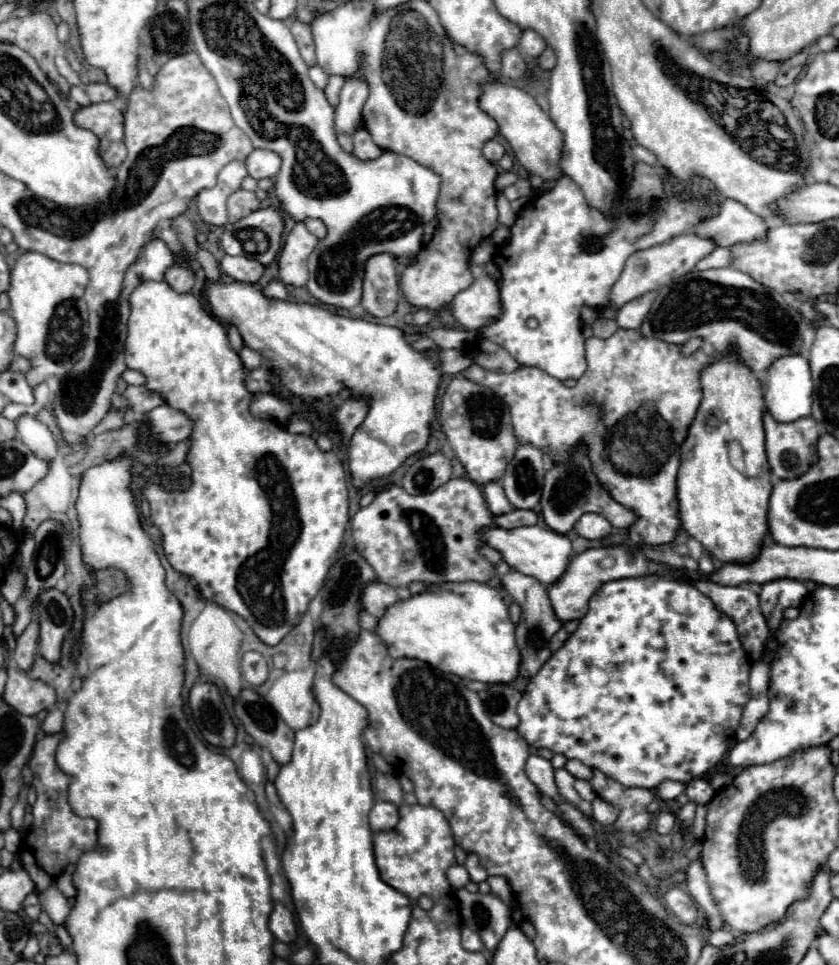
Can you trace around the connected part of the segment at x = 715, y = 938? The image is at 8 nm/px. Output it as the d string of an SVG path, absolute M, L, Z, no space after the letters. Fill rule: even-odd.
M723 928L723 930L711 932L709 938L707 938L707 942L713 944L713 946L717 946L717 948L723 948L723 946L727 946L733 938L735 938L735 934L733 934L731 930L725 930L725 928Z

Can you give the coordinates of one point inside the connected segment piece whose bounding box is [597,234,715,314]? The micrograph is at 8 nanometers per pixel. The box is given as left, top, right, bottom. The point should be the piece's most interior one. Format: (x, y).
(647, 270)

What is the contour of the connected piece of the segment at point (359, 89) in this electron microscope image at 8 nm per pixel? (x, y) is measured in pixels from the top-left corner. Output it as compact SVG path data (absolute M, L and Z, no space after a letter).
M355 76L347 78L339 96L339 106L335 110L335 132L353 136L361 126L361 108L367 100L367 84Z

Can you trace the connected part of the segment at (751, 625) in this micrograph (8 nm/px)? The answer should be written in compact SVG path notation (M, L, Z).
M707 578L693 580L691 584L697 590L705 592L705 596L709 596L713 604L737 624L743 648L753 660L759 660L765 650L765 640L769 636L767 622L759 608L759 596L747 588L723 586Z

